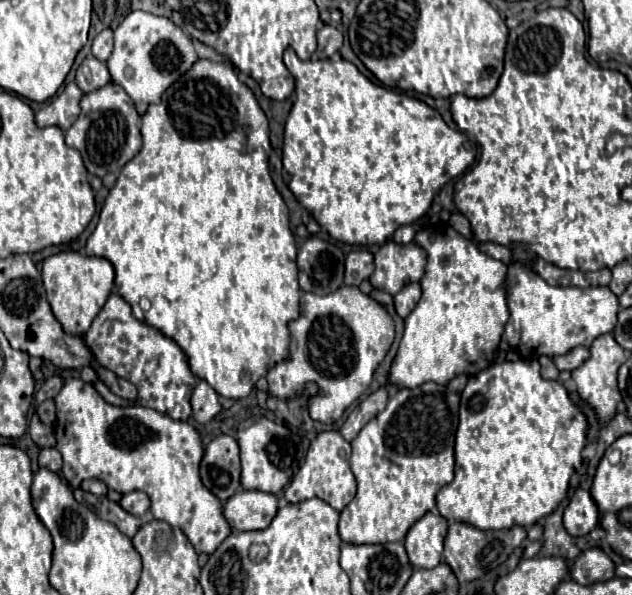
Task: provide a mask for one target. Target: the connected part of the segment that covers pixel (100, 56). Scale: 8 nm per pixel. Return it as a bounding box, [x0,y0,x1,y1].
[93,28,113,62]

